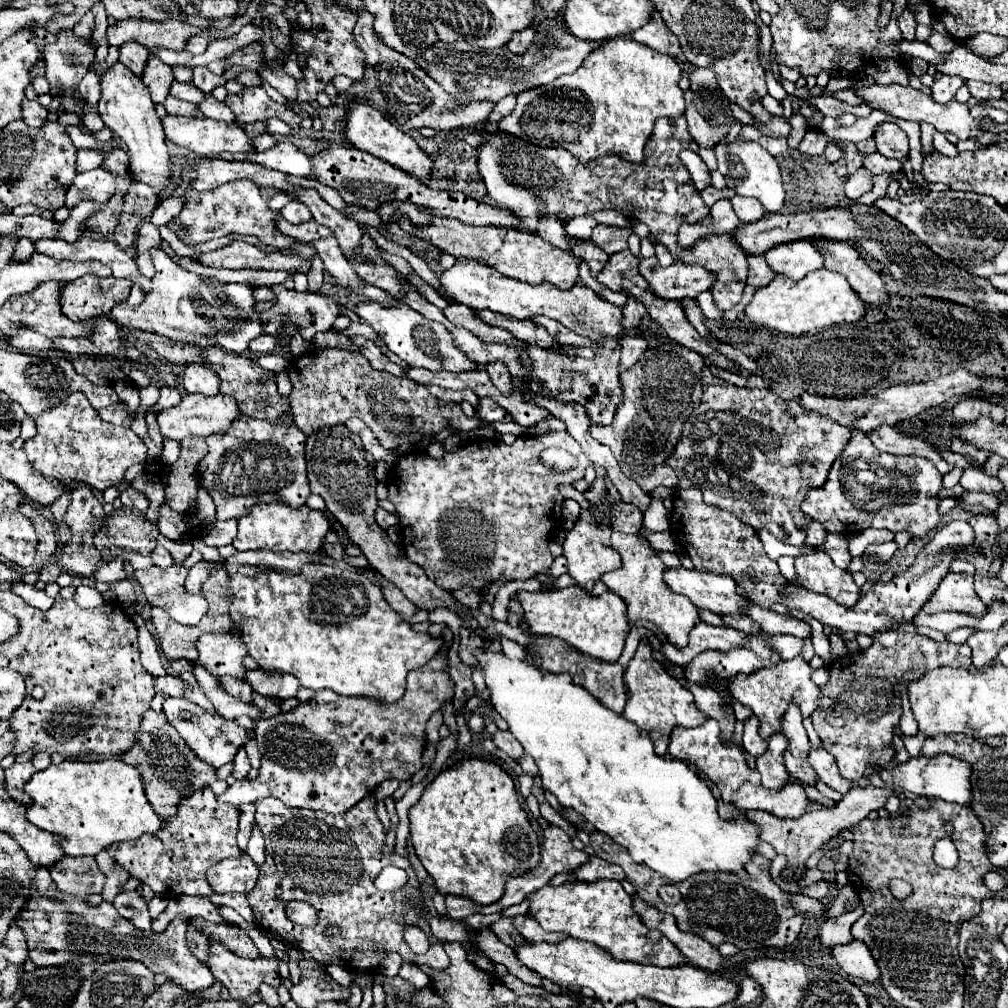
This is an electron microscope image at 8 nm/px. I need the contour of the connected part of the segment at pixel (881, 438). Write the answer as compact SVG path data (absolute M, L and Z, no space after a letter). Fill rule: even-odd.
M883 426L883 428L875 428L875 432L869 434L869 438L873 440L873 444L879 450L891 452L891 454L913 454L913 456L923 456L927 460L931 460L935 464L935 468L941 474L951 472L955 466L947 464L939 452L935 448L931 448L929 442L915 438L915 436L903 436L899 430L891 428L891 426Z

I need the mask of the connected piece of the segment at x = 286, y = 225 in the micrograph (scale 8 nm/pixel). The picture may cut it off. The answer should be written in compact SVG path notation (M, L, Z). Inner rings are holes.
M281 220L277 222L279 230L285 234L285 236L291 236L299 242L315 242L319 238L327 238L327 236L333 236L333 232L321 224L317 224L315 220L309 220L309 222L303 222L303 224L291 224L287 220Z

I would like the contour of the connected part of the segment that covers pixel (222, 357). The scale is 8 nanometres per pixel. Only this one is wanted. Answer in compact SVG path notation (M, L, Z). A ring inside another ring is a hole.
M171 342L175 346L191 346L191 348L197 348L201 352L201 358L203 358L203 366L209 366L221 380L221 388L219 392L221 394L227 394L231 398L237 400L237 406L239 406L239 412L245 414L245 416L255 416L255 418L263 418L263 420L287 420L287 414L291 416L291 410L289 410L289 398L283 398L277 394L277 386L275 386L275 378L277 374L275 372L269 372L269 370L263 370L261 366L257 366L251 358L243 358L243 356L237 356L237 354L229 354L221 348L199 348L197 344L179 344L179 342Z

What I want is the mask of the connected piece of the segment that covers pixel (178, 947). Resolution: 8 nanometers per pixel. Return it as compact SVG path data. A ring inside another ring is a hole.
M39 868L33 884L31 898L27 906L17 916L19 928L27 936L29 958L37 966L57 966L73 960L65 960L65 952L83 952L83 954L111 954L113 958L131 958L145 962L155 974L165 972L173 982L181 984L185 990L201 990L215 982L211 970L193 958L185 942L187 920L175 918L163 934L145 932L135 928L125 920L113 904L103 902L99 908L89 908L85 900L65 896L59 892L49 876L47 868Z

